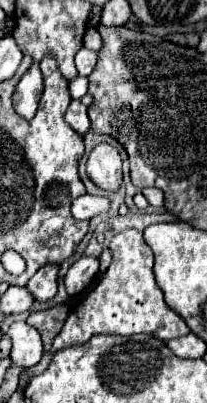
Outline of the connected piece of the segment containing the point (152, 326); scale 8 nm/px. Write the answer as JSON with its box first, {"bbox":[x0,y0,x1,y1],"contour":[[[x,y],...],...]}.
{"bbox":[25,228,189,382],"contour":[[[133,228],[119,232],[111,240],[109,250],[113,254],[111,266],[107,268],[107,272],[103,274],[99,284],[93,288],[93,292],[87,298],[83,298],[69,312],[61,332],[53,340],[51,350],[43,354],[39,364],[25,370],[27,382],[33,376],[41,374],[49,366],[49,362],[53,360],[51,356],[55,356],[55,352],[59,352],[61,348],[85,344],[95,334],[117,334],[117,336],[151,334],[163,342],[169,342],[169,340],[185,336],[189,332],[183,318],[177,312],[173,312],[163,300],[163,292],[157,286],[155,276],[153,276],[153,252],[145,244],[143,234],[139,230],[133,230]]]}

